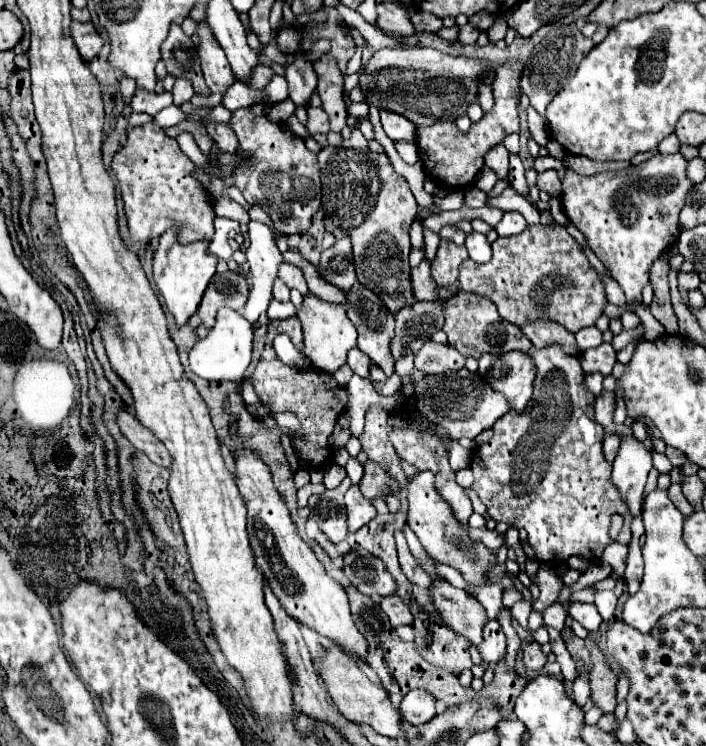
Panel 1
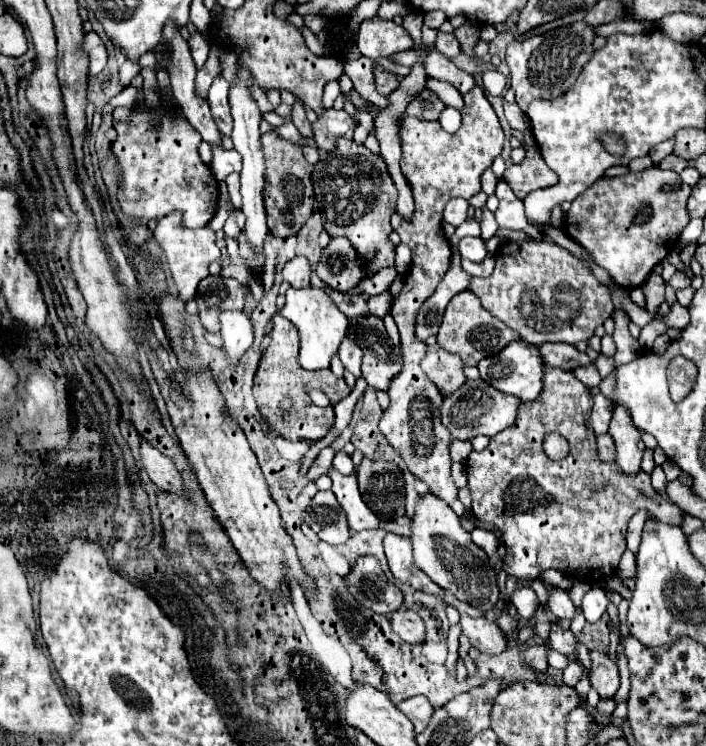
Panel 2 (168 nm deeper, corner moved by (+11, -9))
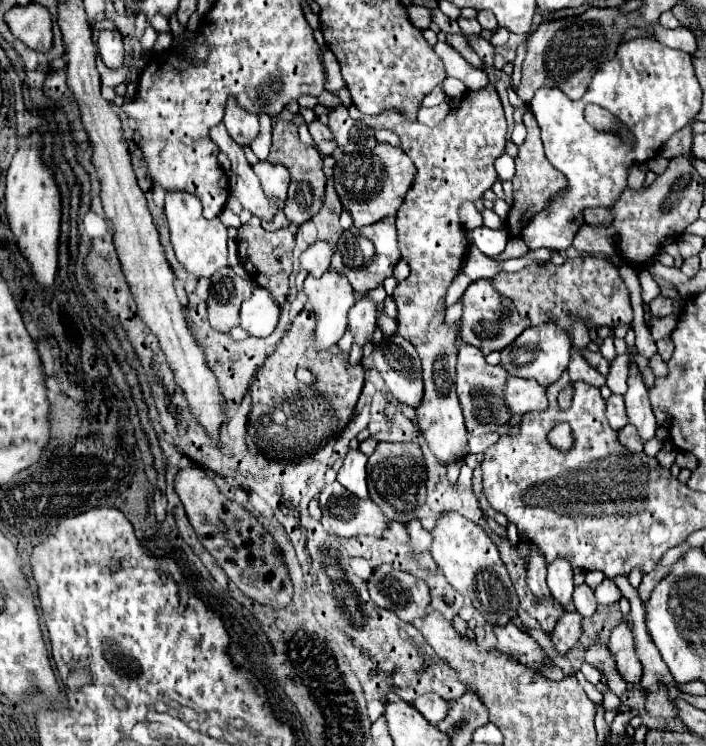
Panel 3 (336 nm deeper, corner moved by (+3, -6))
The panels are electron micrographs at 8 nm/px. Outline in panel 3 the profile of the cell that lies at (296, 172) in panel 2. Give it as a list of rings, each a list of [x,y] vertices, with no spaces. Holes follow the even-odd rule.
[[[279,120],[273,124],[273,142],[271,142],[271,152],[269,152],[267,160],[273,164],[281,164],[289,170],[291,184],[289,184],[289,198],[287,198],[287,220],[295,226],[305,224],[319,212],[319,208],[323,204],[323,196],[325,196],[325,180],[327,178],[321,170],[321,166],[323,166],[321,154],[317,152],[315,146],[305,146],[299,140],[295,122]]]

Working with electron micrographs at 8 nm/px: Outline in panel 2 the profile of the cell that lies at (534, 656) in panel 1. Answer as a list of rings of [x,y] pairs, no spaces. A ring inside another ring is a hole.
[[[541,643],[541,645],[533,645],[531,649],[527,649],[523,653],[525,657],[525,663],[529,663],[537,673],[545,673],[547,671],[547,645]]]

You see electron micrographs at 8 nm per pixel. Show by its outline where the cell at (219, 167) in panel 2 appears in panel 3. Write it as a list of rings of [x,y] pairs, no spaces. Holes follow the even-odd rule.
[[[257,162],[253,166],[257,178],[261,180],[263,192],[269,198],[279,200],[281,204],[285,204],[287,200],[287,186],[289,186],[289,172],[285,170],[285,166],[273,166],[269,162]]]

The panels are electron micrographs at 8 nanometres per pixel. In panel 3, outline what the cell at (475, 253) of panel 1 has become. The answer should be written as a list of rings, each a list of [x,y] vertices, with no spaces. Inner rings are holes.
[[[487,226],[473,230],[473,244],[485,254],[485,256],[497,256],[505,250],[507,234],[503,230],[491,230]]]

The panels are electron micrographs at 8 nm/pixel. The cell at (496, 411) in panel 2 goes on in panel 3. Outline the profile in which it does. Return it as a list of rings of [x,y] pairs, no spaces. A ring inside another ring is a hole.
[[[509,378],[503,386],[503,400],[511,416],[523,416],[527,412],[545,410],[545,388],[533,380]]]

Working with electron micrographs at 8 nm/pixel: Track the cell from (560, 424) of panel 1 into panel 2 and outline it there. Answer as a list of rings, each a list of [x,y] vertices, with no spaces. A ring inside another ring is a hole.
[[[545,367],[543,391],[537,401],[523,403],[517,421],[509,429],[497,433],[497,437],[491,437],[491,443],[483,451],[471,451],[465,463],[473,497],[473,515],[479,521],[497,525],[501,531],[507,549],[503,571],[511,577],[537,579],[547,569],[559,569],[573,579],[597,585],[617,571],[621,555],[627,551],[627,523],[639,509],[647,509],[649,517],[657,517],[667,525],[683,523],[685,513],[667,497],[667,493],[657,493],[653,489],[649,473],[641,469],[637,477],[625,477],[625,473],[617,473],[617,465],[605,465],[599,459],[595,433],[589,429],[591,407],[593,397],[589,389],[571,371]],[[549,431],[557,431],[569,441],[571,451],[561,461],[549,459],[543,451],[543,435]]]

